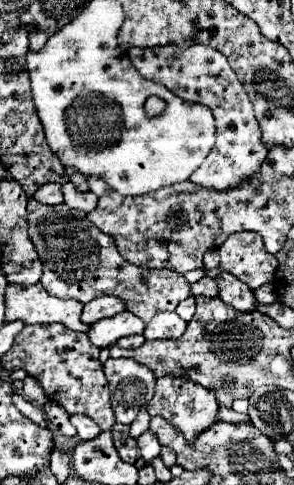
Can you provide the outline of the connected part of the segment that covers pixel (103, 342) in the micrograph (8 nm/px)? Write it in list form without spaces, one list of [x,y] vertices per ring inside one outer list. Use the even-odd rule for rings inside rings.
[[[125,310],[117,316],[95,322],[93,334],[89,334],[89,338],[97,348],[107,348],[117,338],[129,336],[129,334],[143,334],[143,330],[145,330],[145,322],[135,314],[131,314],[129,310]]]

